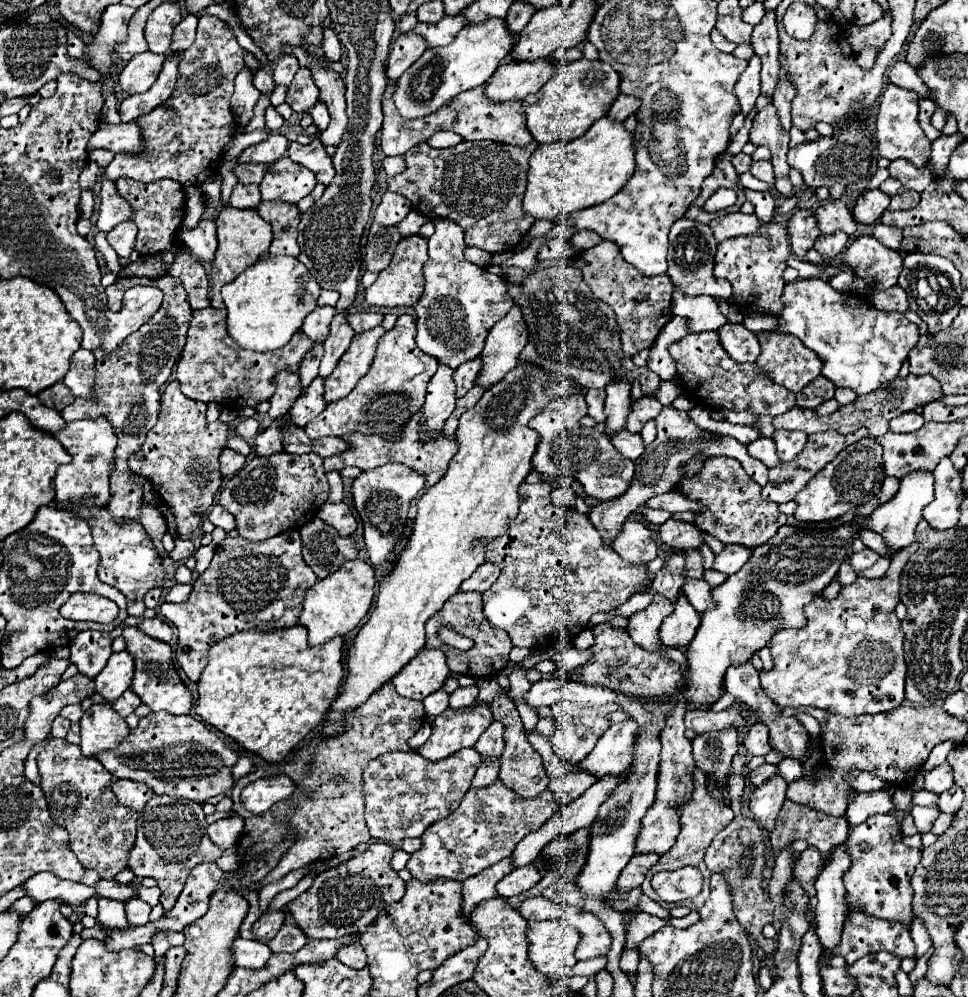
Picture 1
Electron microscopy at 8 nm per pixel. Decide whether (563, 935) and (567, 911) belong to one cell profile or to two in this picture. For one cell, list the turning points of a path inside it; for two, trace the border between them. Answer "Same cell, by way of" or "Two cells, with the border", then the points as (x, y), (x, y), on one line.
Two cells, with the border (562, 919), (580, 933), (580, 941), (575, 951), (575, 957), (579, 961), (607, 957)

